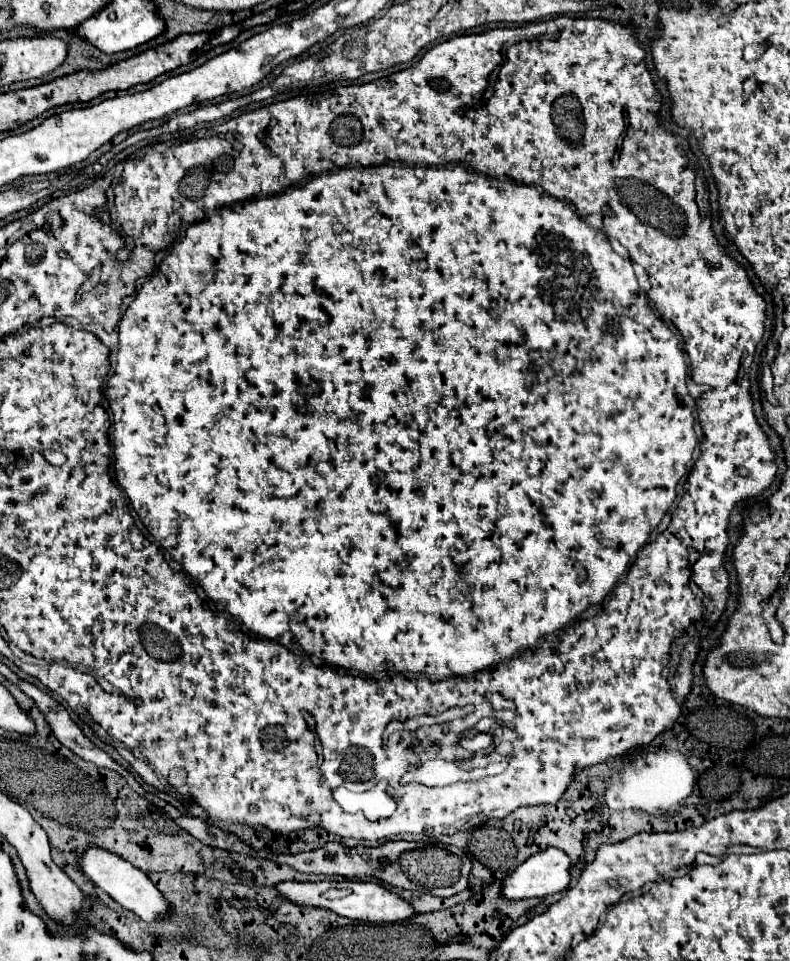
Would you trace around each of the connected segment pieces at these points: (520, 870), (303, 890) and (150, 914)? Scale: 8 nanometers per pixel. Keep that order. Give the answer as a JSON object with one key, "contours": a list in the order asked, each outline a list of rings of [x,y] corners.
{"contours":[[[[546,848],[544,852],[538,852],[530,858],[526,858],[506,880],[504,880],[504,888],[502,894],[506,898],[534,898],[534,896],[548,896],[548,894],[556,894],[562,892],[566,886],[570,884],[570,858],[568,854],[564,854],[558,848]]],[[[280,882],[278,886],[280,896],[288,898],[294,904],[302,906],[318,906],[318,908],[328,908],[336,912],[338,916],[354,918],[354,920],[368,920],[368,922],[398,922],[398,920],[408,920],[416,912],[410,902],[402,900],[398,894],[386,890],[380,884],[374,882]]],[[[94,846],[90,850],[84,850],[78,856],[78,866],[98,888],[102,888],[106,894],[110,894],[126,910],[132,910],[134,914],[138,914],[144,922],[154,922],[154,920],[168,918],[168,908],[170,906],[164,900],[164,896],[156,890],[156,886],[150,882],[150,878],[142,870],[138,870],[130,862],[126,862],[124,858],[118,858],[118,854],[112,854],[108,850],[98,850]]]]}

